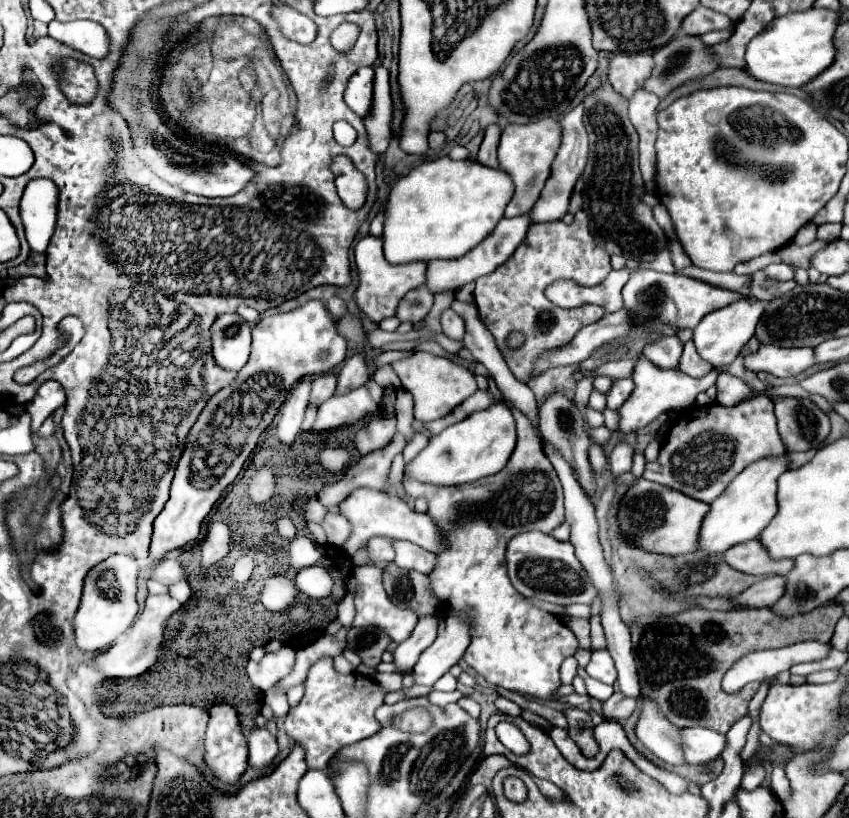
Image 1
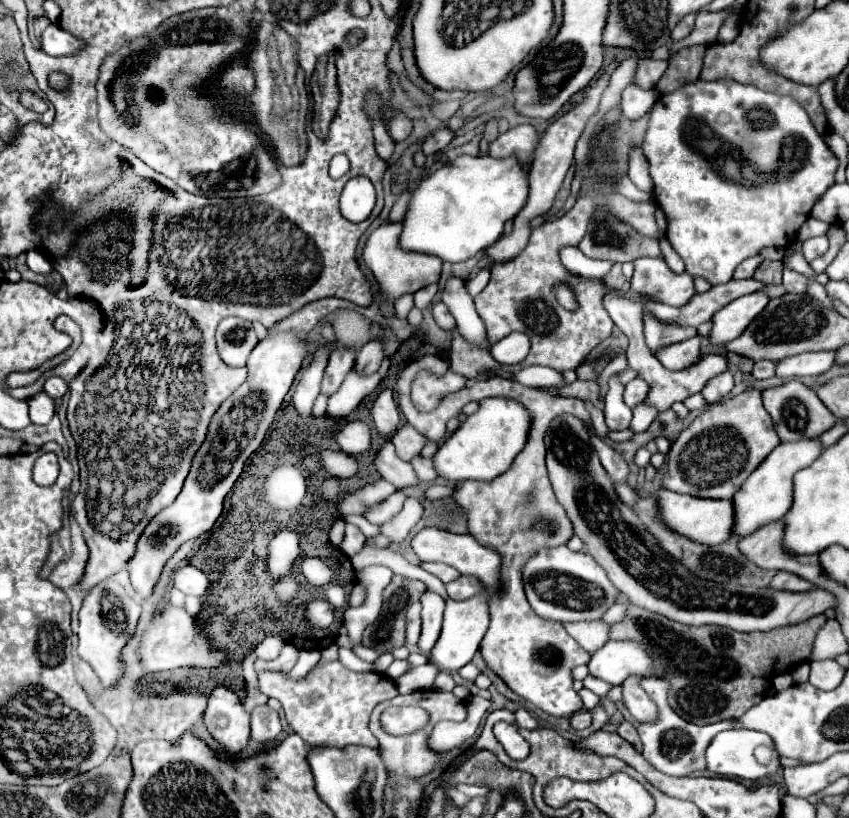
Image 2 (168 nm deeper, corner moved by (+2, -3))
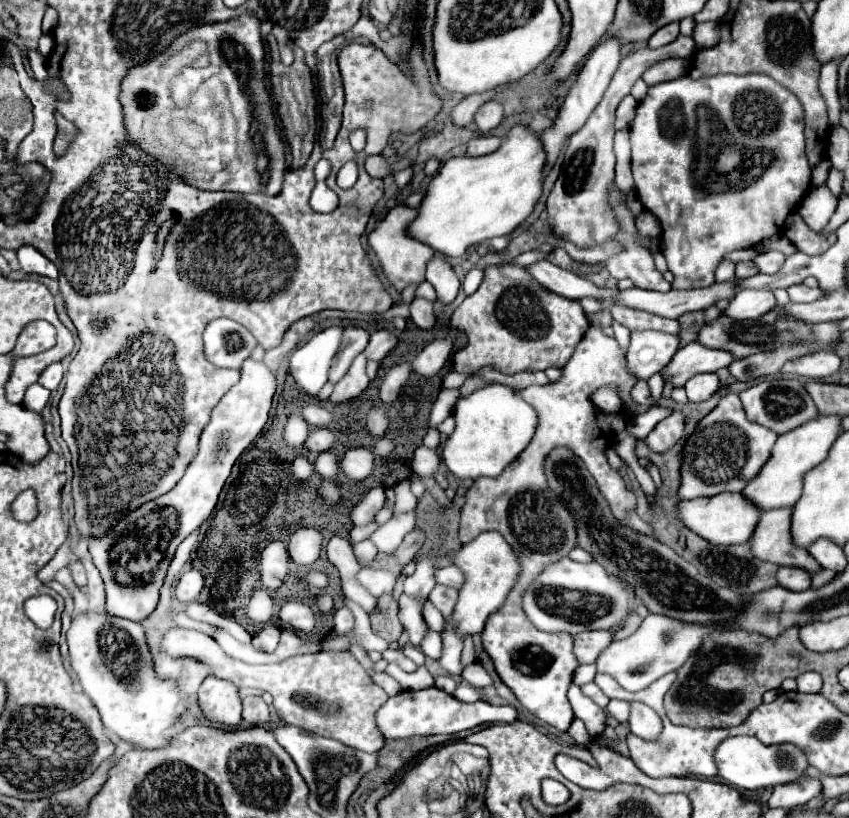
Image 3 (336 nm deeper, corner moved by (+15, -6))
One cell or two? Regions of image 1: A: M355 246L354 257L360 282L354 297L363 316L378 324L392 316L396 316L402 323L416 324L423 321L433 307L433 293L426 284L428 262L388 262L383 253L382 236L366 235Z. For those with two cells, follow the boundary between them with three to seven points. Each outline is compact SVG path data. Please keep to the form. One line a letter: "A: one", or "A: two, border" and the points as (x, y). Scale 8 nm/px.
A: two, border (425, 284), (412, 288), (399, 301), (395, 315)

